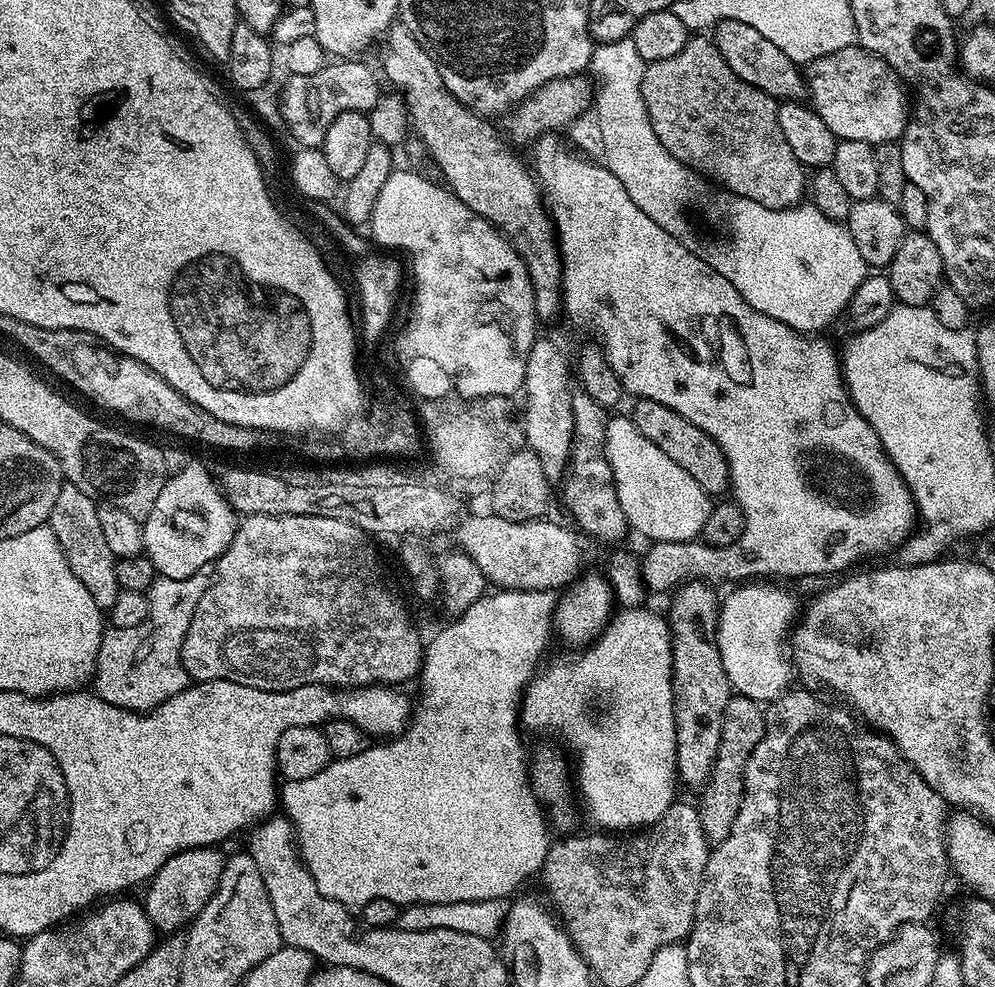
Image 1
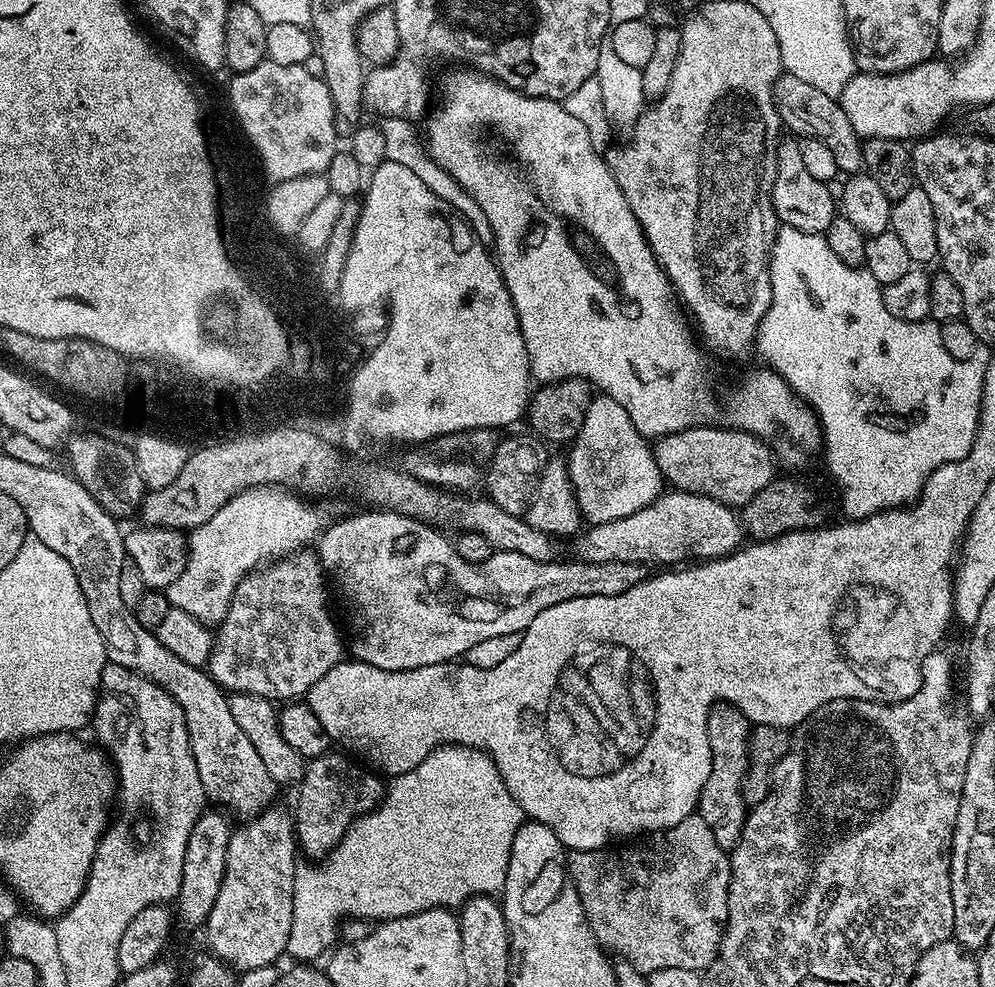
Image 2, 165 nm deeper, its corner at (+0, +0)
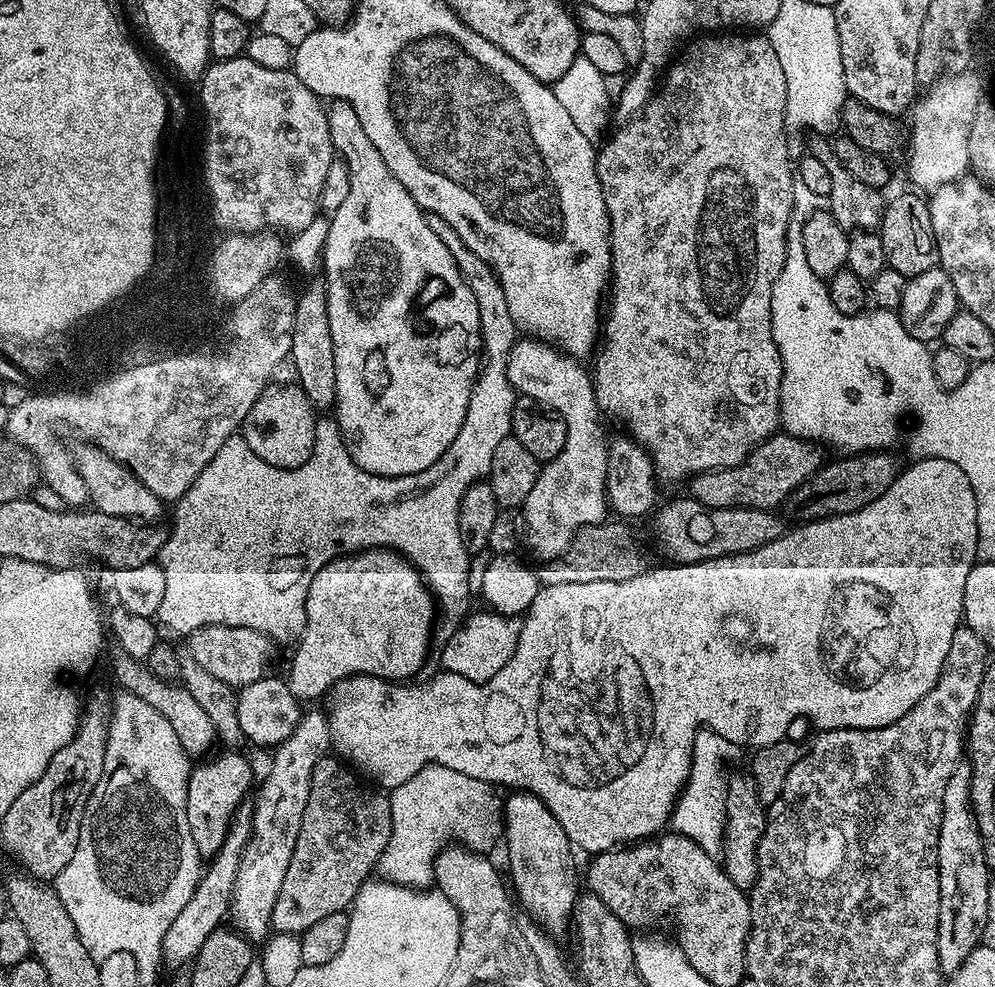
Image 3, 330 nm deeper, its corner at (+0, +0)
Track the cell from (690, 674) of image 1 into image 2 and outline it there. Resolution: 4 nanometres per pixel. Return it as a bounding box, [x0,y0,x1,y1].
[698,702,750,850]

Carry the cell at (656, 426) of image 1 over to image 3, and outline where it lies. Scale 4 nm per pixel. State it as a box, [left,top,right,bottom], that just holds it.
[690,430,822,509]

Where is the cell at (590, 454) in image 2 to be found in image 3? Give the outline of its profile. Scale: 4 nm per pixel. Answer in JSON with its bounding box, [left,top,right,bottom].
[508,338,609,562]

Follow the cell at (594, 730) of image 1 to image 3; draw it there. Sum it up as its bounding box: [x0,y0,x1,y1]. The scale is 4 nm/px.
[326,458,978,854]

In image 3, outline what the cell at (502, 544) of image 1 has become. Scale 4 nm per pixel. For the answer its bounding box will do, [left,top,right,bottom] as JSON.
[652,498,786,564]

